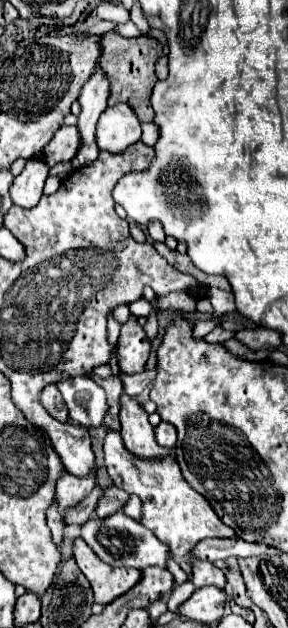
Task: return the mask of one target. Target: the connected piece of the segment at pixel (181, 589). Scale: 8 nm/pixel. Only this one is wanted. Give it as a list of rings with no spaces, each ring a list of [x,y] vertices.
[[[191,582],[175,584],[175,588],[169,592],[169,598],[167,598],[169,610],[171,610],[171,612],[177,612],[177,610],[179,610],[179,604],[185,602],[193,592],[195,592],[195,586],[193,586]]]

